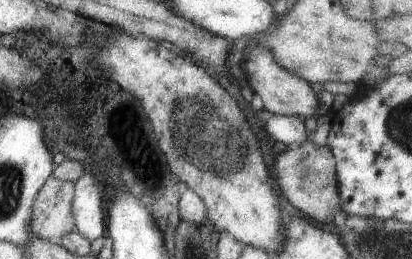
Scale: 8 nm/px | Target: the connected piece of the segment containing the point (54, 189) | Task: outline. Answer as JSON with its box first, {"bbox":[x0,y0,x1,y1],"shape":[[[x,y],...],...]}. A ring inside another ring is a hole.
{"bbox":[31,178,74,239],"shape":[[[47,178],[32,206],[31,232],[41,239],[63,238],[74,230],[74,182]]]}

